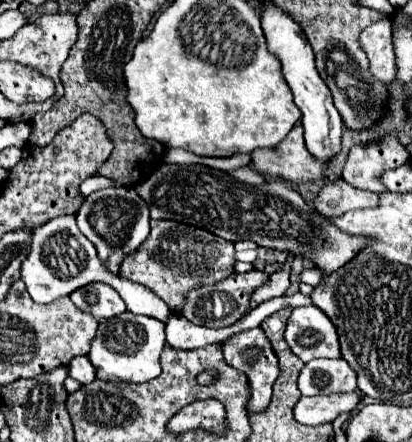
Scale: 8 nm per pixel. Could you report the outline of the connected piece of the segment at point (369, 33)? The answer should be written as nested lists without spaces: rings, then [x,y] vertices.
[[[382,19],[362,31],[362,47],[370,61],[370,75],[380,83],[392,83],[394,43],[390,19]]]

